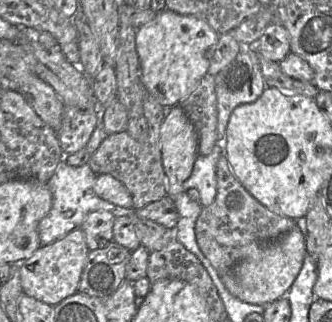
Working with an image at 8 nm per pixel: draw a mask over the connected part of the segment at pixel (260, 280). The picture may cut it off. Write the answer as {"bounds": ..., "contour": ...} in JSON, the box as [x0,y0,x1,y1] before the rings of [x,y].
{"bounds":[220,225,306,306],"contour":[[[295,225],[289,232],[270,242],[252,242],[240,247],[240,260],[231,275],[220,278],[229,292],[238,299],[265,306],[283,296],[292,286],[306,255],[306,238]]]}

